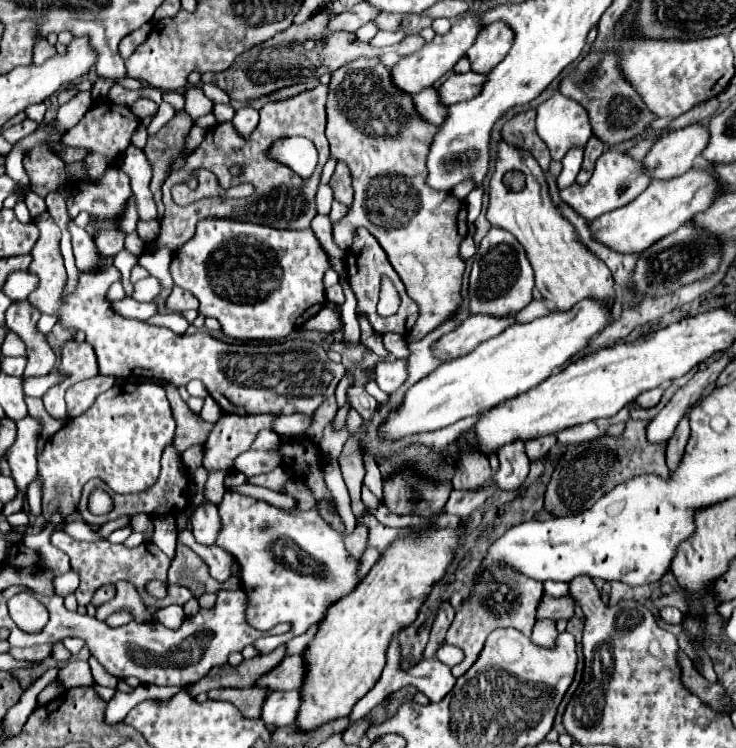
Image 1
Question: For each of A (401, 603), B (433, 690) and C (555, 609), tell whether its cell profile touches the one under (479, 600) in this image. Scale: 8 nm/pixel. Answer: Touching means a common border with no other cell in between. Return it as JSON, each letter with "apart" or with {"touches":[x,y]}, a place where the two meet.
{"A":"apart","B":{"touches":[453,674]},"C":{"touches":[537,606]}}

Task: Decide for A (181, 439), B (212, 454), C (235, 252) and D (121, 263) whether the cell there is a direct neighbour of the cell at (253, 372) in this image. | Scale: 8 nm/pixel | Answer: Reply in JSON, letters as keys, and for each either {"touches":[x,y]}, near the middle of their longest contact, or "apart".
{"A":{"touches":[170,383]},"B":{"touches":[247,414]},"C":{"touches":[265,341]},"D":{"touches":[118,270]}}

